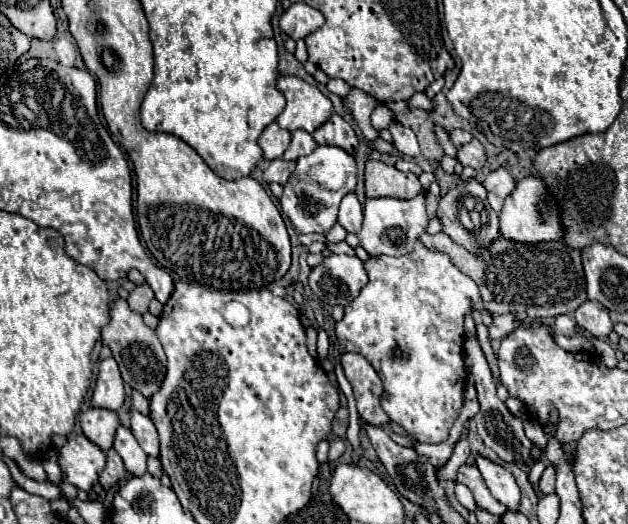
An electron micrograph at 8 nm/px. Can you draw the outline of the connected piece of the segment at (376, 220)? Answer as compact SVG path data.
M422 195L414 199L392 199L392 197L380 197L380 199L368 199L364 205L364 225L358 235L360 245L370 255L406 255L414 249L414 243L418 237L426 231L428 215L426 201Z

